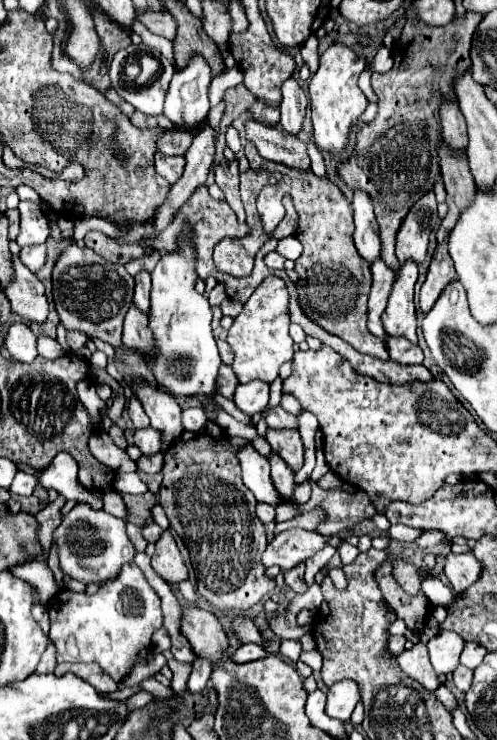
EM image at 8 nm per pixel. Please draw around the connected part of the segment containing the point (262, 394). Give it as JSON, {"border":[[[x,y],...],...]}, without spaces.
{"border":[[[250,381],[246,385],[238,385],[236,393],[234,393],[234,403],[236,407],[246,413],[250,419],[254,419],[256,415],[262,415],[262,411],[268,405],[268,393],[270,393],[270,385],[262,383],[262,381]]]}

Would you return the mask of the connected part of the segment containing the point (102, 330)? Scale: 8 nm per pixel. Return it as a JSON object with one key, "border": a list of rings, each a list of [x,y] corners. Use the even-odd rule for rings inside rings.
{"border":[[[70,245],[54,267],[54,303],[60,321],[70,331],[82,331],[90,339],[106,341],[114,347],[122,345],[122,321],[132,303],[134,279],[120,265],[114,265],[88,247]]]}

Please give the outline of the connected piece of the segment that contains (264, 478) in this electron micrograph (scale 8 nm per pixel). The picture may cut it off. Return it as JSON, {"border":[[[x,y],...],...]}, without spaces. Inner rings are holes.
{"border":[[[246,443],[236,453],[240,467],[242,467],[242,481],[254,493],[258,501],[268,501],[270,505],[278,507],[284,501],[278,501],[278,493],[274,493],[274,485],[270,481],[270,463],[262,457],[254,445]]]}

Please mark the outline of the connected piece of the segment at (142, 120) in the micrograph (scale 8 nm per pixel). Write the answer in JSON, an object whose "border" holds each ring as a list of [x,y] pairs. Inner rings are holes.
{"border":[[[134,113],[130,117],[132,125],[138,127],[138,129],[154,129],[154,127],[162,127],[162,129],[172,129],[174,125],[170,125],[170,121],[164,117],[164,115],[158,115],[158,117],[148,117],[144,113]]]}

